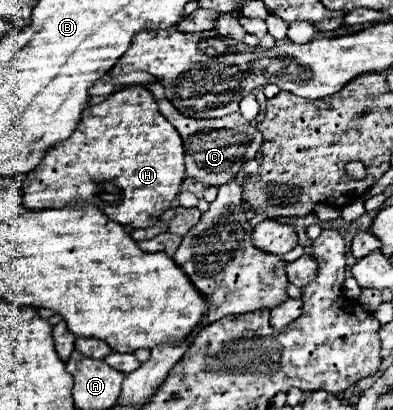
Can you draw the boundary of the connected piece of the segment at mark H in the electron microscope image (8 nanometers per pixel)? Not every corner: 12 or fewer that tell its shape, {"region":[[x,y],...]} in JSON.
{"region":[[142,85],[84,109],[26,175],[28,209],[86,201],[146,229],[184,145]]}

